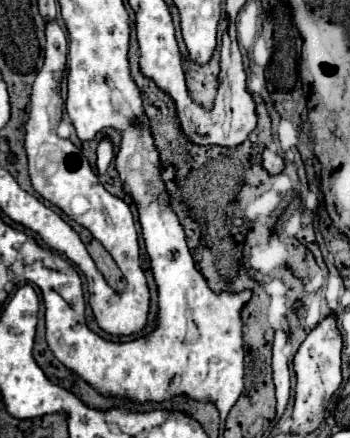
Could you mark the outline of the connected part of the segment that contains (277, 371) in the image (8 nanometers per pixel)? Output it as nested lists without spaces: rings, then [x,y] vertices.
[[[276,331],[272,348],[272,380],[276,386],[276,398],[278,398],[278,416],[284,410],[284,404],[290,396],[290,369],[288,358],[284,354],[288,336],[284,331]]]

